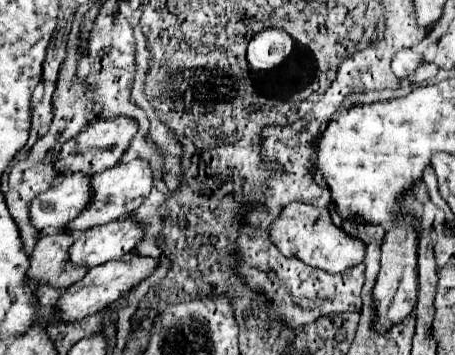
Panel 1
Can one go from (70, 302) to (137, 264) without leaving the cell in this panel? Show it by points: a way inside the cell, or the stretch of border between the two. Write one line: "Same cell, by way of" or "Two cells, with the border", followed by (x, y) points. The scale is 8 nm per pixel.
Same cell, by way of (104, 296)

